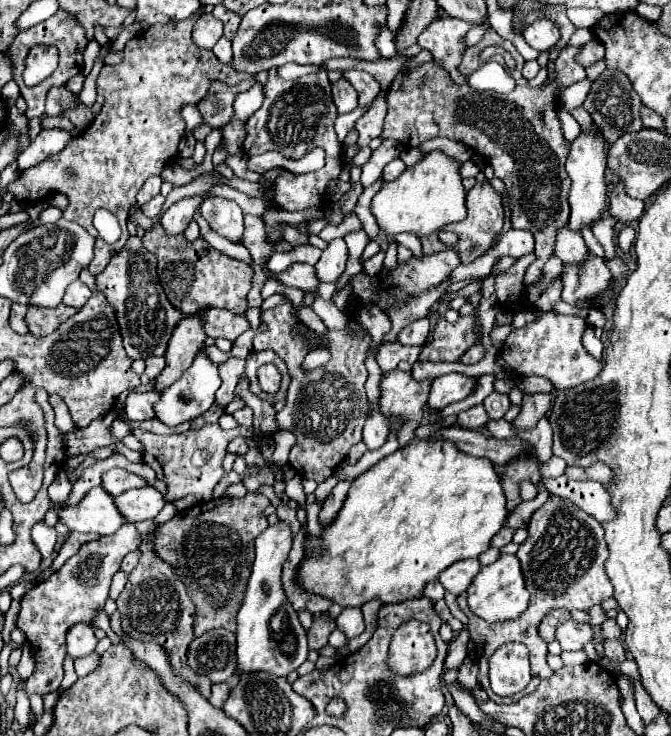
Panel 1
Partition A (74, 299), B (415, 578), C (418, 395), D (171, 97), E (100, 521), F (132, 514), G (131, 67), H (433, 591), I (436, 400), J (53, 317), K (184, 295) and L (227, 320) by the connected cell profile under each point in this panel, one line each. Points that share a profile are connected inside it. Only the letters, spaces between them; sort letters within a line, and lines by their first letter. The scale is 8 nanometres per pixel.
A
B
C
D G
E
F
H
I
J
K
L

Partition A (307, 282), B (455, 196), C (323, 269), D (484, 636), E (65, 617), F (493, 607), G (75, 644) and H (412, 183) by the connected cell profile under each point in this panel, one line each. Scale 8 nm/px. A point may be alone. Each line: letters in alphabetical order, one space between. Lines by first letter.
A
B H
C
D
E
F
G

